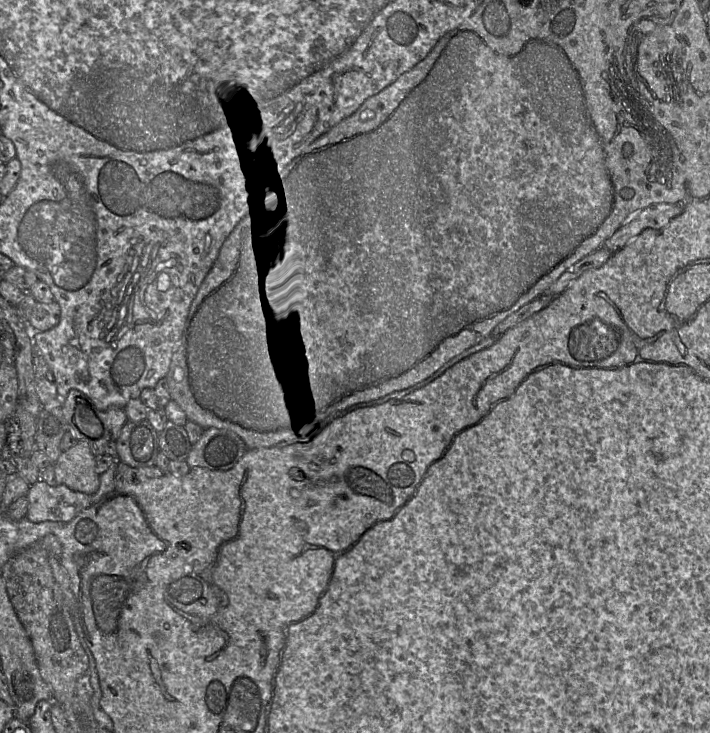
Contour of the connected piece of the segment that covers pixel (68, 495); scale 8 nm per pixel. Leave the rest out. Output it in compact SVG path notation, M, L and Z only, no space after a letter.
M43 481L31 485L26 497L26 519L33 523L68 523L91 505L90 495L64 485L50 486Z

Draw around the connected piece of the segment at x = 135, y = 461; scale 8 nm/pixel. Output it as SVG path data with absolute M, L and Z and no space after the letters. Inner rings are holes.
M147 420L127 421L115 442L117 462L133 468L156 466L158 433Z

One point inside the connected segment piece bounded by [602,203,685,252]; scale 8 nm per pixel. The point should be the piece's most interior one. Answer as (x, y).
(657, 216)

